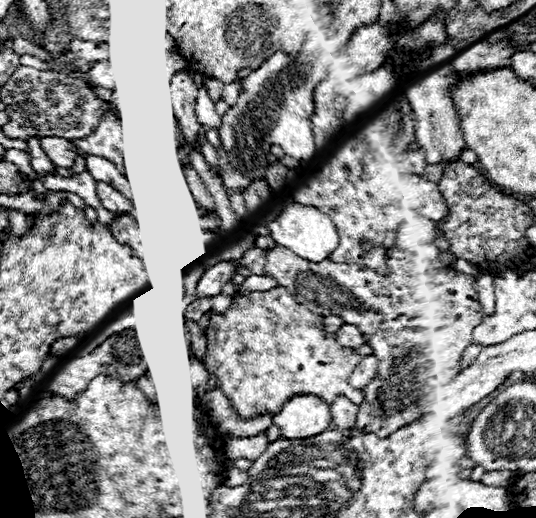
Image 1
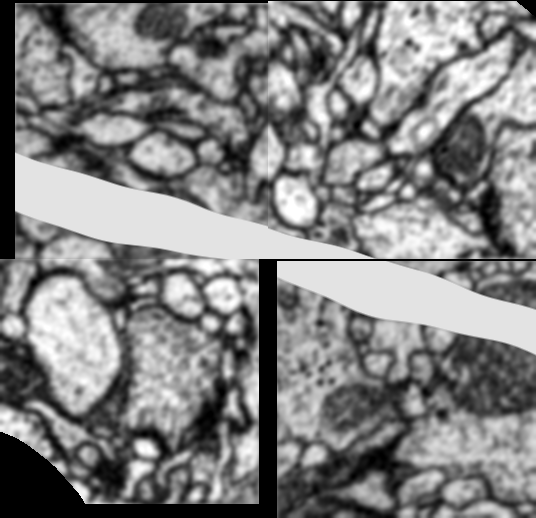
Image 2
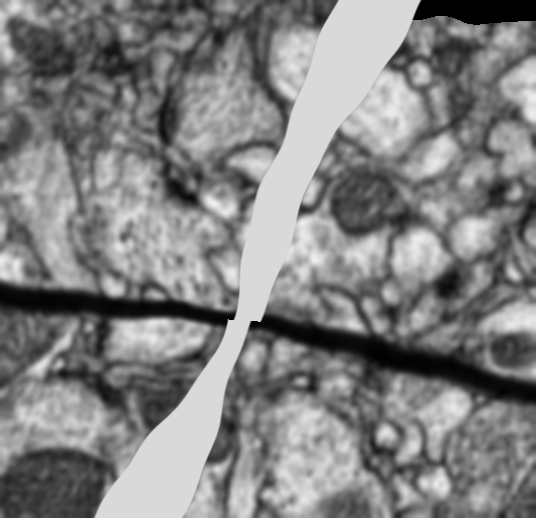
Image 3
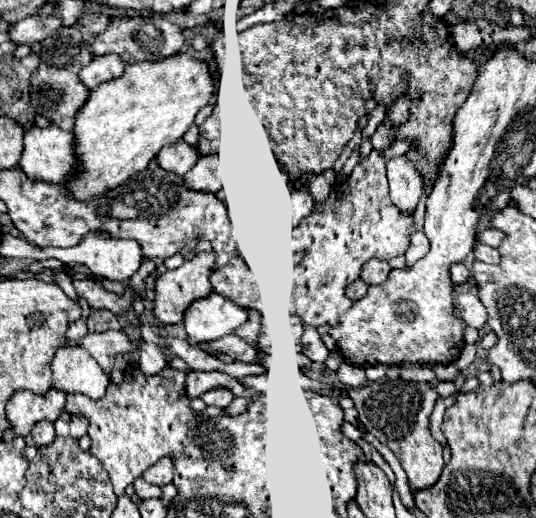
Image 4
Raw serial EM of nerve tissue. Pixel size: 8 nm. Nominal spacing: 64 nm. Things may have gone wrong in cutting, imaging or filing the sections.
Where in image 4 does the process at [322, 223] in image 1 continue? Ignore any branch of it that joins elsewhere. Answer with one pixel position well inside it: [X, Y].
[208, 320]

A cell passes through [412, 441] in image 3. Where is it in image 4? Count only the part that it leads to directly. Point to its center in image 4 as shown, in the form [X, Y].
[144, 490]

